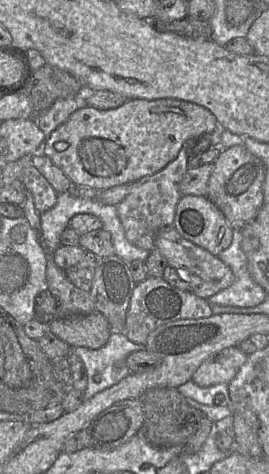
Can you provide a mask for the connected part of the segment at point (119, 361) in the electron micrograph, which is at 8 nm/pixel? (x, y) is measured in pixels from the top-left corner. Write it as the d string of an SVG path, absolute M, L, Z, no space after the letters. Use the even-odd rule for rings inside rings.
M112 332L106 345L99 349L72 348L71 352L81 359L87 372L85 401L96 393L112 387L130 374L126 358L131 353L143 349L144 345L133 343L124 333L120 332ZM97 374L101 375L101 380L96 383L94 376Z

